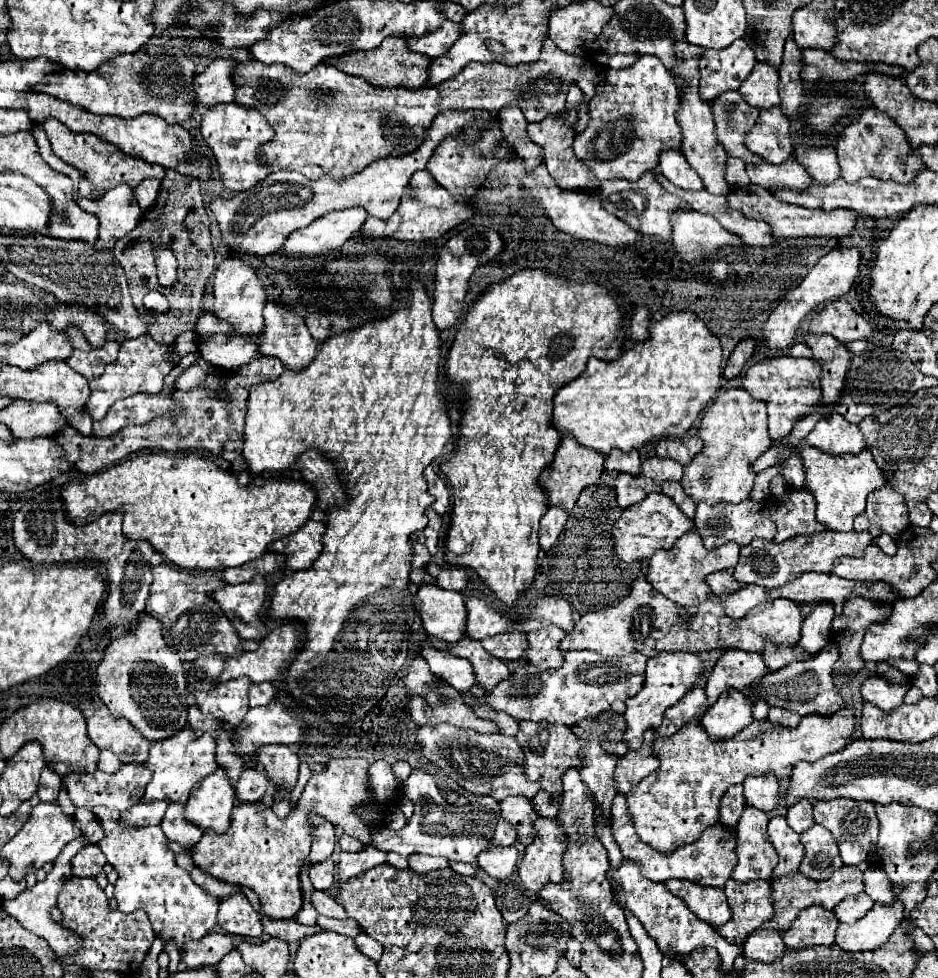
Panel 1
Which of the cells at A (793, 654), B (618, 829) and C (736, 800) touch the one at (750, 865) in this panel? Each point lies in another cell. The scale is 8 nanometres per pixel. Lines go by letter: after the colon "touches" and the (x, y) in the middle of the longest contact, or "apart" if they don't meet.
A: apart
B: touches (735, 854)
C: touches (740, 816)

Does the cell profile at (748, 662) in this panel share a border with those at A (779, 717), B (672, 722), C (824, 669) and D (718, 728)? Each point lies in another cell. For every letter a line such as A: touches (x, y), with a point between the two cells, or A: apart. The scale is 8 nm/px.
A: apart
B: touches (702, 706)
C: touches (757, 681)
D: touches (718, 698)

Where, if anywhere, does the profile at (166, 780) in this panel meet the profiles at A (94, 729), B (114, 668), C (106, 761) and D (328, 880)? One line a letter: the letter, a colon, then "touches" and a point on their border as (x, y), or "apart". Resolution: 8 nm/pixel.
A: touches (148, 753)
B: touches (169, 737)
C: apart
D: apart

